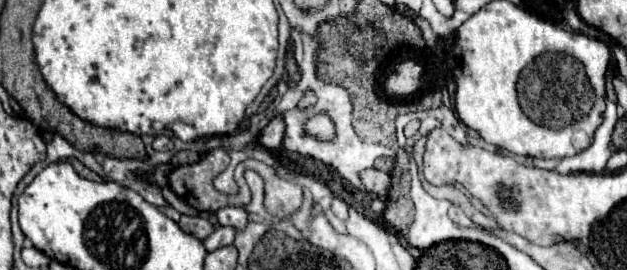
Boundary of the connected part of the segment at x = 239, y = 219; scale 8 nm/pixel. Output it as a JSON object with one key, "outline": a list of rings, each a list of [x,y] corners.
{"outline":[[[225,206],[225,208],[217,210],[217,220],[221,226],[235,226],[237,230],[241,230],[247,224],[247,212],[245,212],[245,208]]]}

